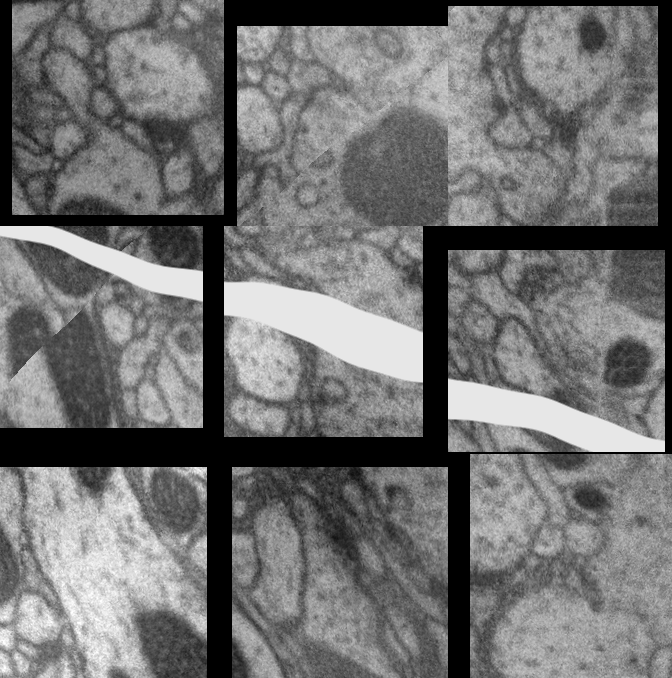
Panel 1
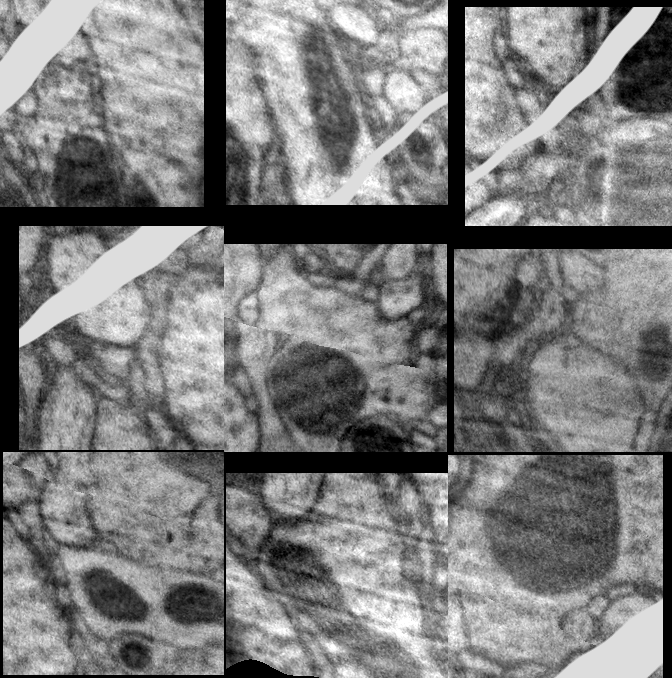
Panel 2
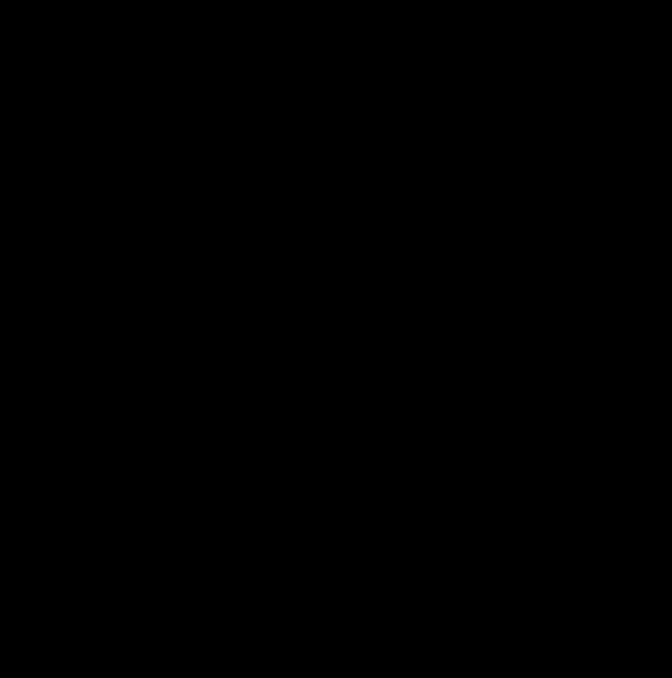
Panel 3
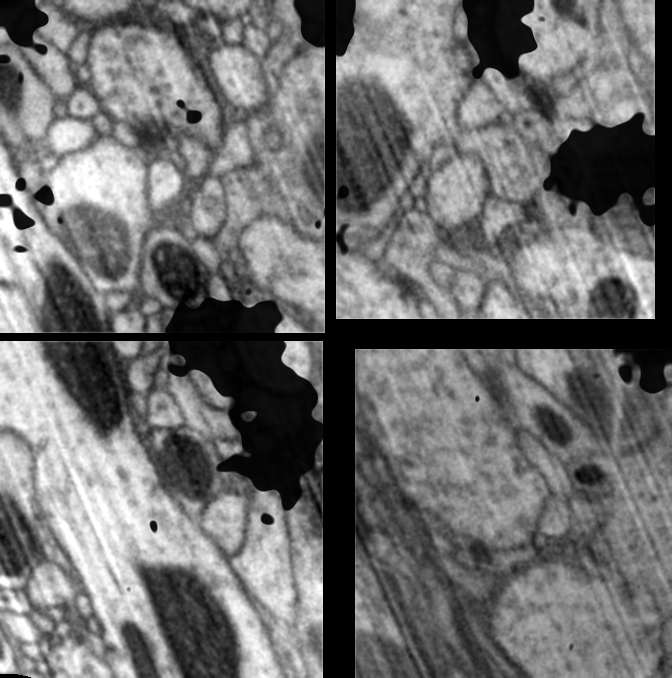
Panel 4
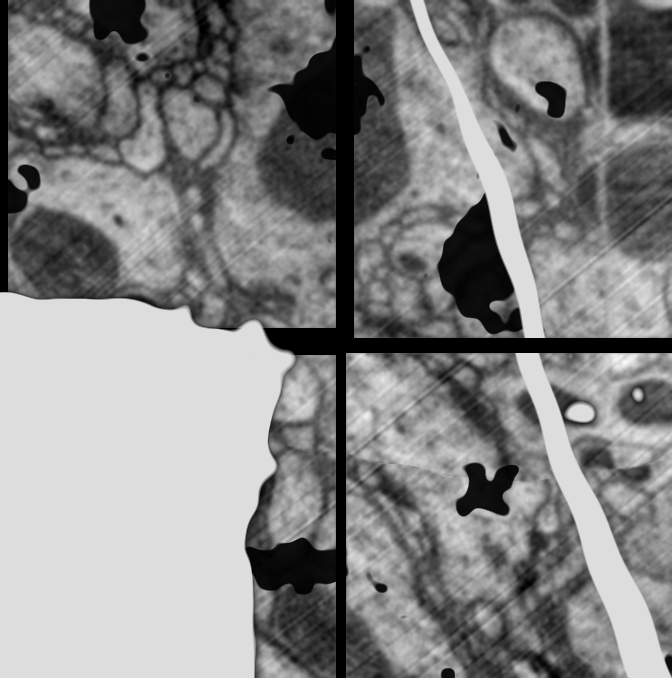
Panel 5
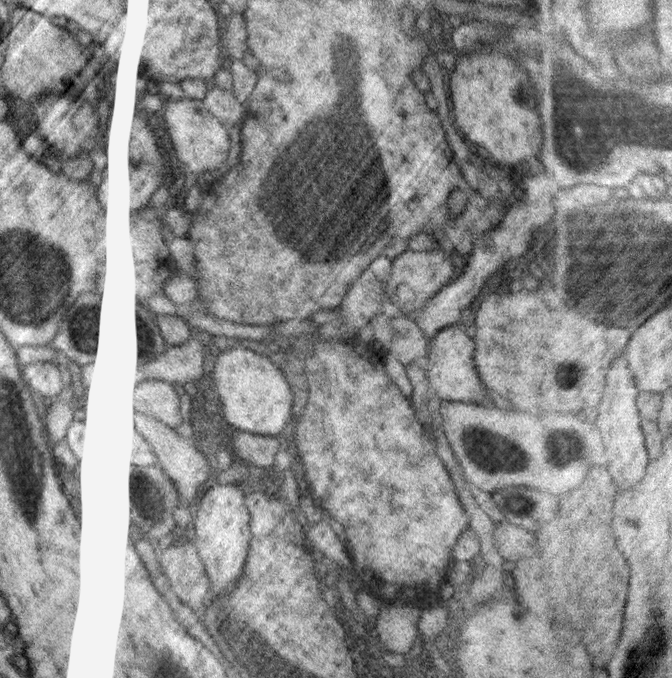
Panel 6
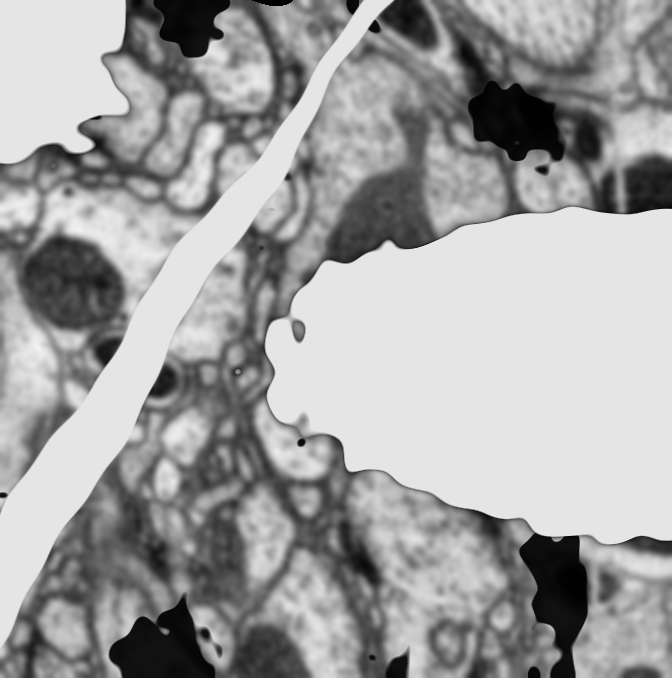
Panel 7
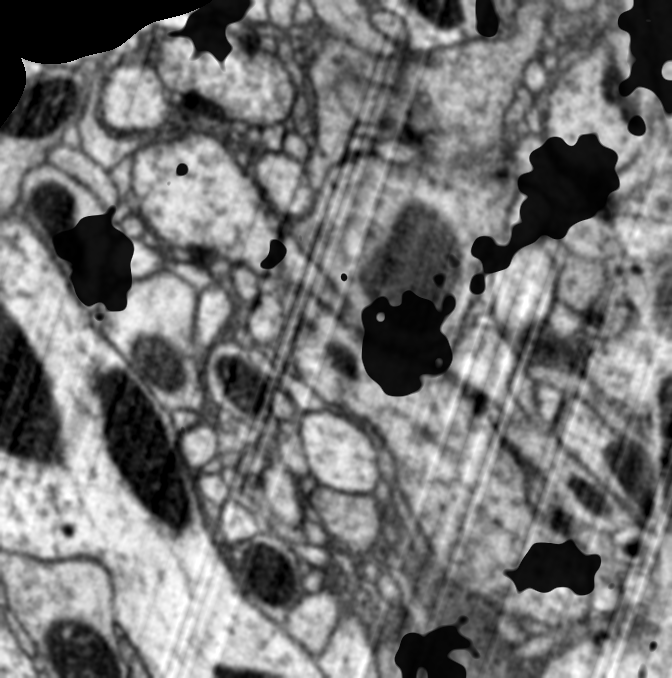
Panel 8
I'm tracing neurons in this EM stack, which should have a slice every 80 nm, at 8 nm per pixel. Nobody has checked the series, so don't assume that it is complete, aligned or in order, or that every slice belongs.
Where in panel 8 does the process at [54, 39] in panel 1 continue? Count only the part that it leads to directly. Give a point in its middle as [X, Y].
[95, 144]

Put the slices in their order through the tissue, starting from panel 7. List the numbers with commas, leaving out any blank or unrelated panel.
7, 5, 2, 6, 1, 4, 8

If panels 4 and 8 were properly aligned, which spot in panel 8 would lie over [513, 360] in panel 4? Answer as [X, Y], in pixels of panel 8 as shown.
[550, 437]

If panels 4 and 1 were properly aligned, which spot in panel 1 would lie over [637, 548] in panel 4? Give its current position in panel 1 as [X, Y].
[633, 572]

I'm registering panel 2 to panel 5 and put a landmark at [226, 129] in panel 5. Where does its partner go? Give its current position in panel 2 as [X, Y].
[466, 477]

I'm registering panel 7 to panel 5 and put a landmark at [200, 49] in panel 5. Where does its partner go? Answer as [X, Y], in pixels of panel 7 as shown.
[269, 106]

